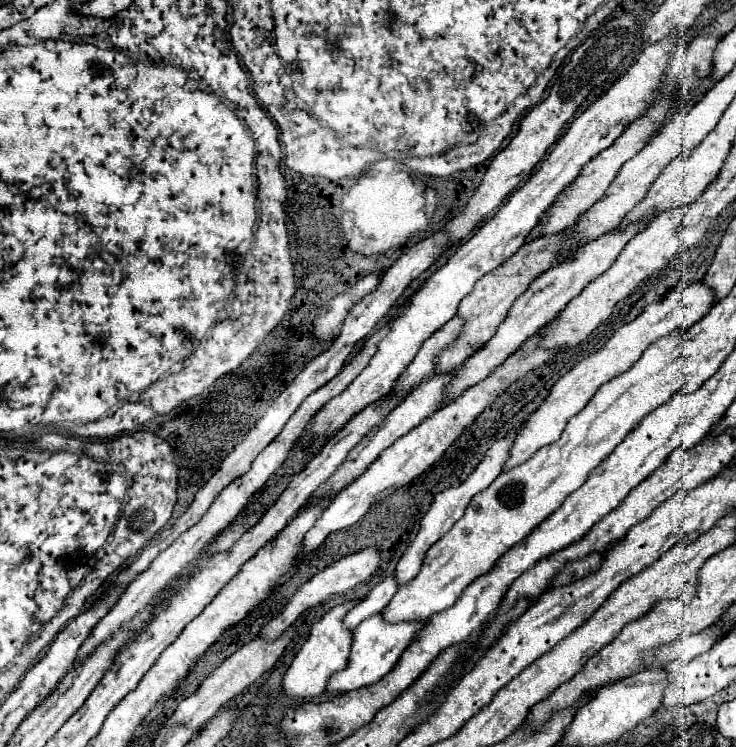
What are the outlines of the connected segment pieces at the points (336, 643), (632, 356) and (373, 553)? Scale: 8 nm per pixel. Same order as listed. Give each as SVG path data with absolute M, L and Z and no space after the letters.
M353 602L335 606L319 622L315 622L311 626L311 634L309 634L307 642L301 646L301 650L297 652L297 656L293 658L291 666L287 668L287 672L283 676L283 690L285 690L287 698L291 698L293 702L307 702L307 700L323 694L329 676L333 672L339 672L345 666L345 660L347 660L349 648L351 648L351 632L343 626L343 618L351 606L353 606Z
M695 282L689 286L677 286L673 292L669 292L665 298L649 304L633 322L621 326L619 330L615 330L615 334L611 336L611 340L597 350L593 356L581 360L579 364L575 364L565 376L561 376L553 388L549 390L549 396L543 400L543 404L523 422L521 430L515 436L515 442L509 450L509 458L503 464L503 470L511 470L519 464L523 464L525 460L529 460L539 448L555 442L567 420L577 414L587 402L589 398L599 390L601 384L609 382L611 378L623 374L627 368L631 368L631 364L637 362L637 358L641 358L641 354L659 338L671 334L673 330L679 328L689 328L693 326L697 320L701 320L709 308L713 306L713 292L703 284L703 282Z
M365 548L365 550L359 550L359 552L351 554L351 556L345 556L345 558L337 560L337 562L329 564L325 570L321 570L319 574L315 574L309 582L305 582L305 584L295 592L295 596L289 600L289 604L283 608L283 612L281 612L277 618L273 618L271 622L267 622L267 624L263 626L263 630L261 630L259 636L265 638L265 640L273 640L275 636L283 634L305 610L313 608L313 606L319 604L319 602L323 602L327 596L331 596L331 594L345 594L345 592L351 590L353 586L367 582L367 580L373 576L373 572L379 568L379 562L381 562L379 550L377 550L377 548Z

